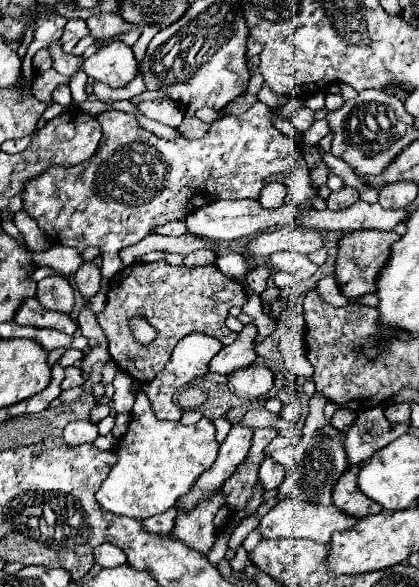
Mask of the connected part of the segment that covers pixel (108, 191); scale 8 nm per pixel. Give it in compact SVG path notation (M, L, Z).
M258 101L242 115L226 115L224 119L212 123L206 137L202 139L180 137L176 141L168 141L144 131L134 115L108 109L96 117L104 133L96 153L88 161L82 161L78 165L52 165L44 173L28 179L22 197L24 209L30 217L36 219L38 227L46 231L46 235L54 243L76 247L80 251L84 251L86 247L100 247L103 260L101 274L110 280L116 271L124 269L122 262L116 262L116 255L122 247L136 245L146 235L150 235L156 225L182 221L190 211L200 209L208 201L258 199L270 175L286 173L286 203L302 203L310 195L314 195L308 165L298 153L296 143L288 135L280 133L272 125L270 117L272 109L266 103Z

